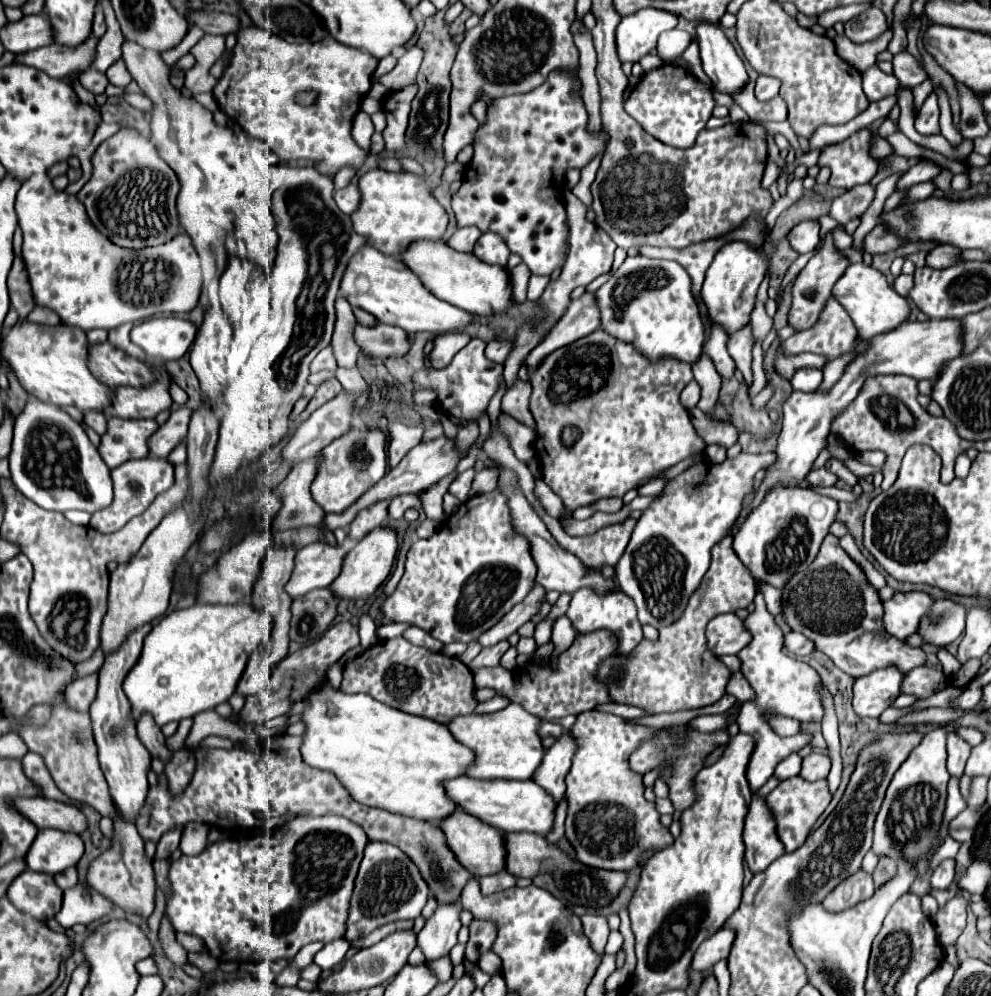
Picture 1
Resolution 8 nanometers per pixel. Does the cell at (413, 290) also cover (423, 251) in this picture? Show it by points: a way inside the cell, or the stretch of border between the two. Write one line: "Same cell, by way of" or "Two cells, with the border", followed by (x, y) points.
Two cells, with the border (399, 258), (416, 274), (420, 282), (436, 298), (444, 300), (444, 302), (456, 306), (456, 308), (461, 308), (471, 315)

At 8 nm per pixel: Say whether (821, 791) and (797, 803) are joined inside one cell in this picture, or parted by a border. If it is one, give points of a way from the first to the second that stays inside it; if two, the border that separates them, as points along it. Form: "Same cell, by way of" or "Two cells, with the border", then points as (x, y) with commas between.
Same cell, by way of (799, 793)

